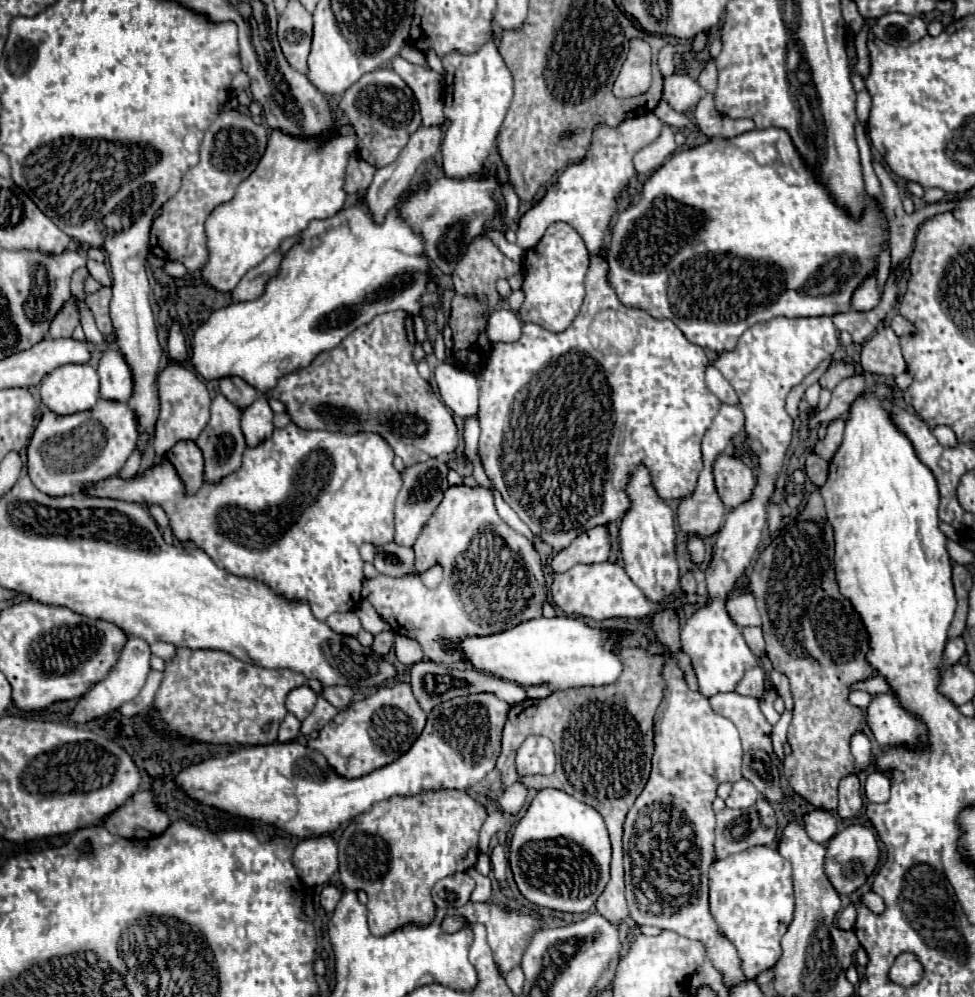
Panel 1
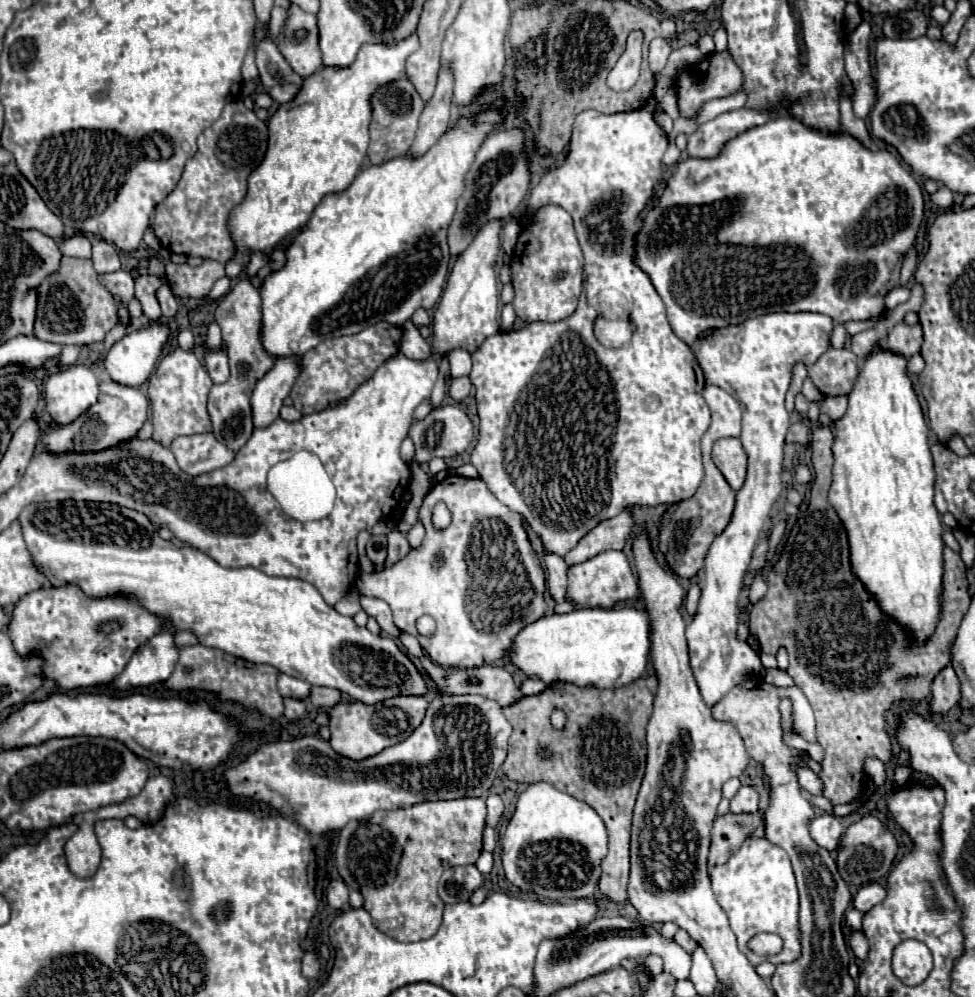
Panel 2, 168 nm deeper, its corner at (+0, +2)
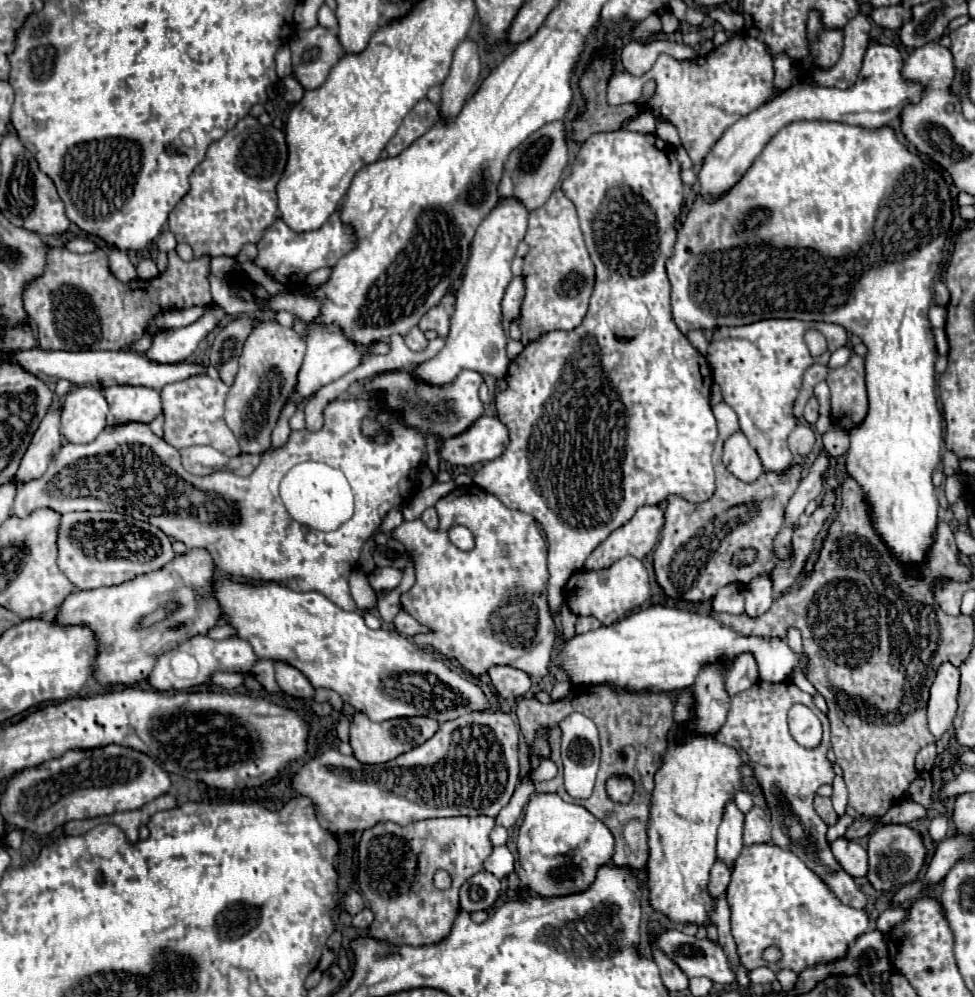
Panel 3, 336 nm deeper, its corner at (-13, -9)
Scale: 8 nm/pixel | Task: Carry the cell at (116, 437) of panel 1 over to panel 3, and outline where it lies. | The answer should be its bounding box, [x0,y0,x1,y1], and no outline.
[104,385,160,427]

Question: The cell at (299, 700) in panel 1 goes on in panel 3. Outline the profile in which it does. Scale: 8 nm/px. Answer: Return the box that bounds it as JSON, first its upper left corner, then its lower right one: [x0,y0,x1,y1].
[274,661,314,699]

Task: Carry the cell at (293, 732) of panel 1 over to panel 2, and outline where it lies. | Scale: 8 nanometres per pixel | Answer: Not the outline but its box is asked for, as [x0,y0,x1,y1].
[283,698,307,720]

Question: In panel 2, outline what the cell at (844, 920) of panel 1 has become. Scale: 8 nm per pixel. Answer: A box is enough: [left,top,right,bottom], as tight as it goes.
[853,882,887,912]

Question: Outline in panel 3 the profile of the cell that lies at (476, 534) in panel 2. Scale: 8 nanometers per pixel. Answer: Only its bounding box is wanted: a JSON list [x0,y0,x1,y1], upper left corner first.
[392,489,556,677]

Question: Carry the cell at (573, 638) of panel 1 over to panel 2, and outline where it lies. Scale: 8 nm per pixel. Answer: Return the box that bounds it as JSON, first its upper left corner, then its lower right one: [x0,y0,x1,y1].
[509,608,651,688]

